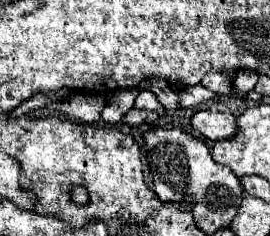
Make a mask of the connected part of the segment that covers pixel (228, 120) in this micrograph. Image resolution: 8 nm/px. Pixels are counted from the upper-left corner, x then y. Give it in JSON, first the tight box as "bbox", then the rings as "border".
{"bbox":[189,109,237,141],"border":[[[217,109],[213,111],[197,111],[189,125],[201,133],[205,139],[209,141],[221,141],[221,139],[229,139],[235,135],[237,125],[235,125],[235,117],[231,113],[221,113]]]}

